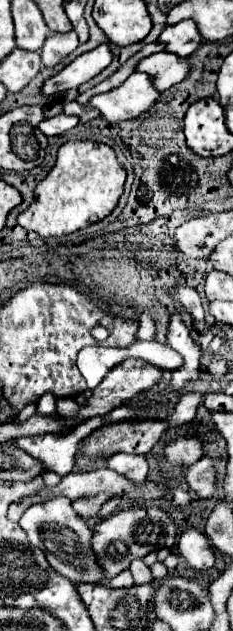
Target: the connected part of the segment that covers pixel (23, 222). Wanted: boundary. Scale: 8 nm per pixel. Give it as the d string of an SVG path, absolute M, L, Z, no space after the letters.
M68 141L58 151L58 161L36 187L32 205L18 215L18 225L42 237L62 237L90 223L102 221L114 211L124 193L126 171L118 165L114 151L96 141Z

